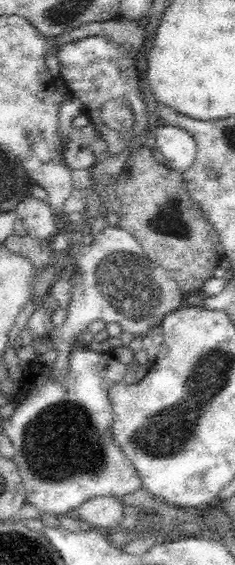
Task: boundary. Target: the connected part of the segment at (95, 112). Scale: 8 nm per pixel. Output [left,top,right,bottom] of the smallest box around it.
[57,36,148,154]

